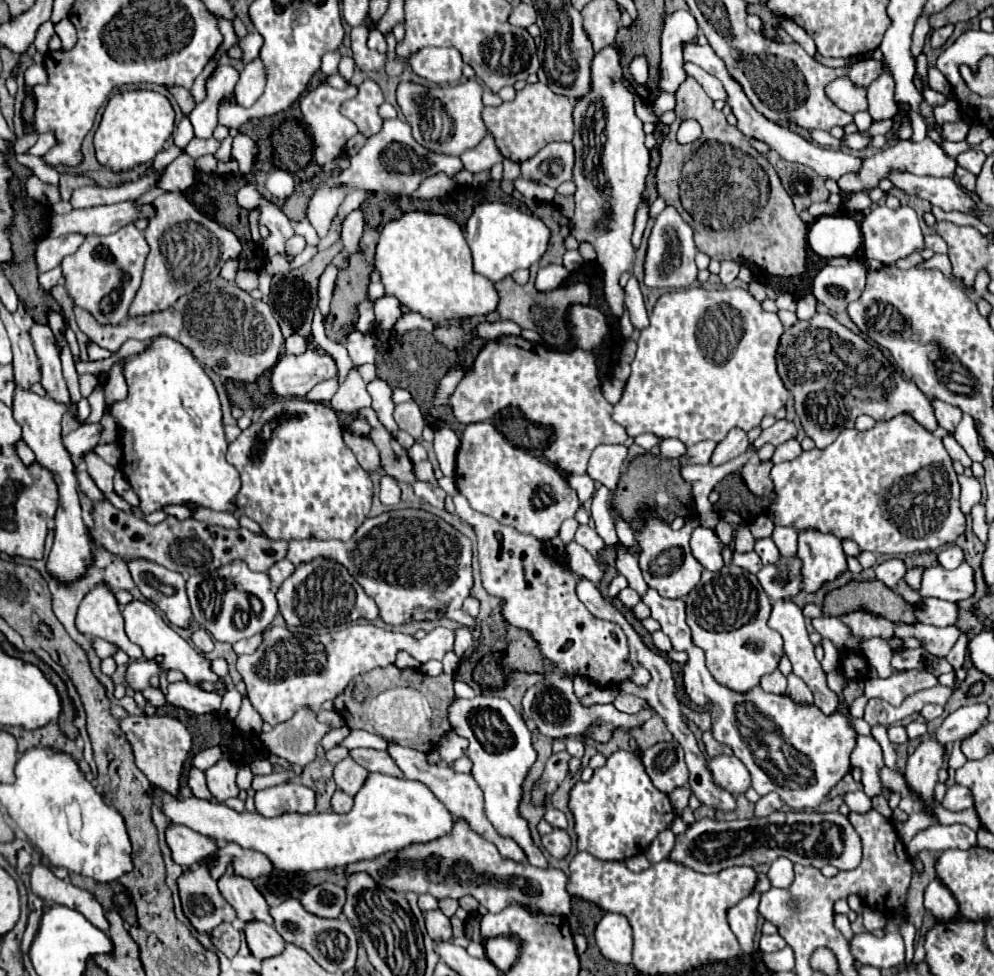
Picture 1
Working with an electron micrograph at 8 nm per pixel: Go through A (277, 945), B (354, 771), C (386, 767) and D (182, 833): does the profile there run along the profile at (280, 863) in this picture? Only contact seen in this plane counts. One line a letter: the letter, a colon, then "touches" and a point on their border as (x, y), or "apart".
A: apart
B: touches (363, 785)
C: touches (386, 774)
D: touches (196, 832)

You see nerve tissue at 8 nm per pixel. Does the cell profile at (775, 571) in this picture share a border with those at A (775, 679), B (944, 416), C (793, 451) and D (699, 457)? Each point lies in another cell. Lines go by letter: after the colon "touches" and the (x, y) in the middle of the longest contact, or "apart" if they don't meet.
A: apart
B: apart
C: apart
D: apart

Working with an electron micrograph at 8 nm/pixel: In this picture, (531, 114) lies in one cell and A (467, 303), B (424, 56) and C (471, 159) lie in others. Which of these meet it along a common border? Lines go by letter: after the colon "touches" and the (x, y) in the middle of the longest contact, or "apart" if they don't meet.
A: apart
B: apart
C: touches (496, 144)

